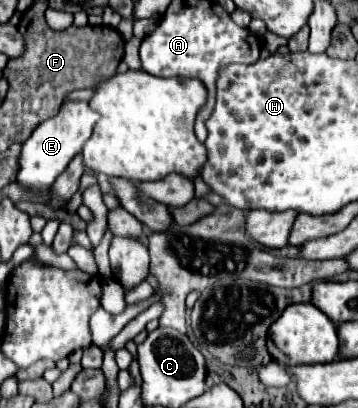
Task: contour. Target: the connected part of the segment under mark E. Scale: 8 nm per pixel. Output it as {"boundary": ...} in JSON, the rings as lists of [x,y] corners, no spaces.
{"boundary":[[[66,102],[62,104],[60,112],[54,118],[48,118],[38,124],[38,128],[32,132],[32,136],[22,144],[20,152],[20,170],[16,176],[16,182],[30,194],[40,196],[46,192],[54,180],[68,168],[70,160],[82,152],[82,146],[92,134],[92,128],[100,114],[88,106],[88,102]]]}

